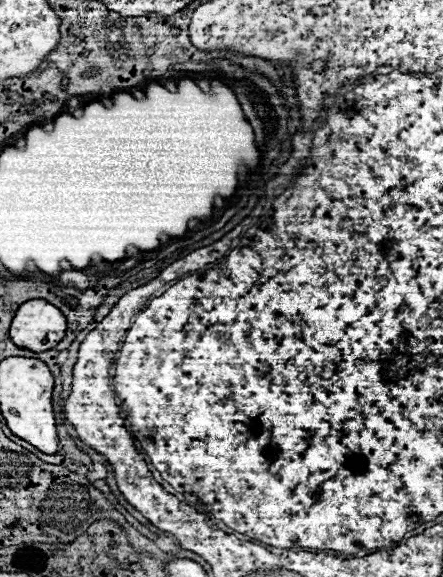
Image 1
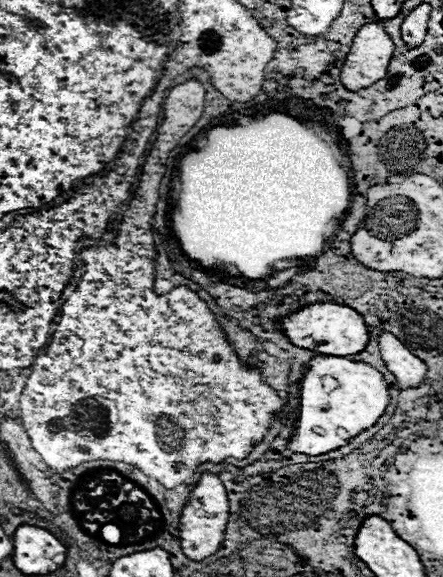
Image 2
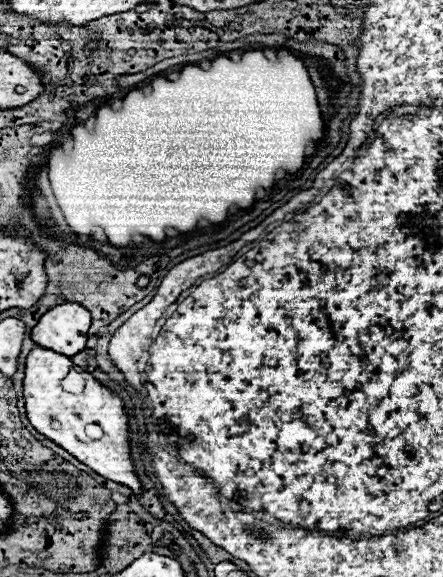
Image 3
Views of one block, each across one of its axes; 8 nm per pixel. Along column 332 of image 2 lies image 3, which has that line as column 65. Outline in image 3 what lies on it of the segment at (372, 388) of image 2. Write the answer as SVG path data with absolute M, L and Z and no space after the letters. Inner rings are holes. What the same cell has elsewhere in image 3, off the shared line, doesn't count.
M34 348L26 358L26 378L24 378L24 402L26 402L26 416L30 424L66 452L76 456L82 464L90 466L96 474L104 476L106 480L118 482L128 486L136 496L142 494L142 484L134 472L134 462L130 458L130 428L128 428L128 414L124 408L124 400L100 384L92 374L86 372L86 384L80 394L66 392L62 388L62 380L68 376L70 370L84 372L76 366L68 356L58 354L48 348ZM88 424L98 424L102 428L100 438L90 438L86 434Z

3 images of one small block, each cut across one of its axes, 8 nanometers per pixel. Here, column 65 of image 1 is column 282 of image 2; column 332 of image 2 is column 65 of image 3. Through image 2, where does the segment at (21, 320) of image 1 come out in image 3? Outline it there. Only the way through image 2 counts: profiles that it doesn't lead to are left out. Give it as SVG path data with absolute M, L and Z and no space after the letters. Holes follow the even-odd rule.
M60 304L50 308L32 328L30 338L64 356L74 356L86 348L90 312L80 304Z

